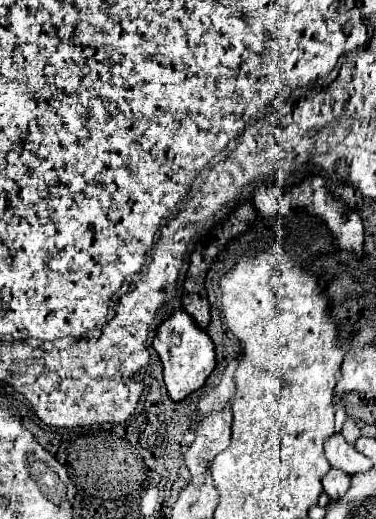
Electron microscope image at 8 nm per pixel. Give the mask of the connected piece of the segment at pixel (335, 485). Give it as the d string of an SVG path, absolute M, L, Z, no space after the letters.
M332 468L324 478L322 478L324 492L330 496L330 500L340 500L344 492L350 488L350 476L344 476L344 472Z

